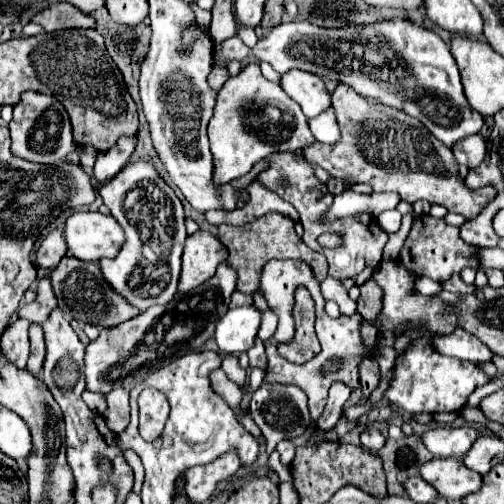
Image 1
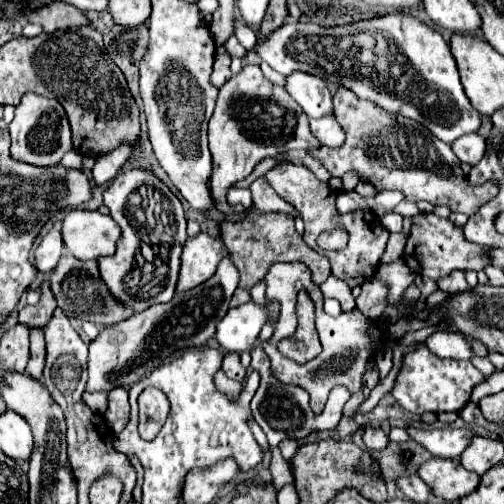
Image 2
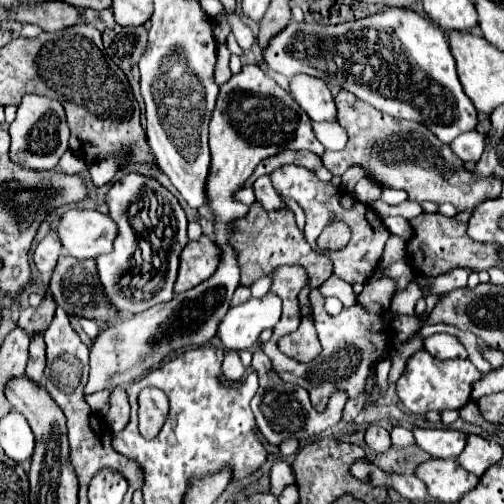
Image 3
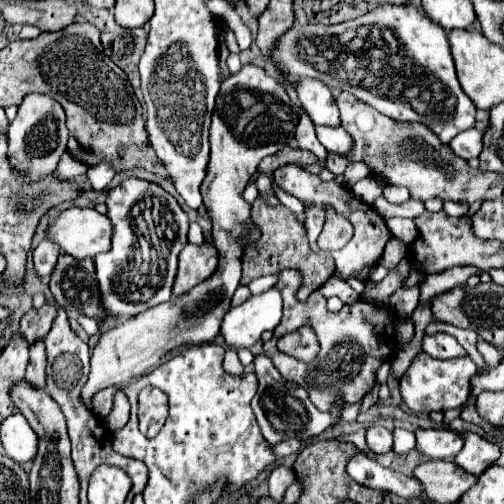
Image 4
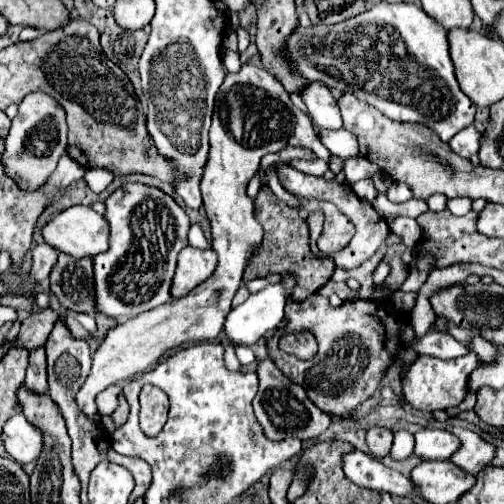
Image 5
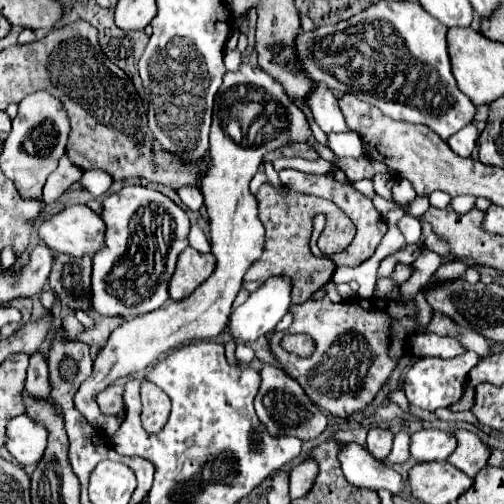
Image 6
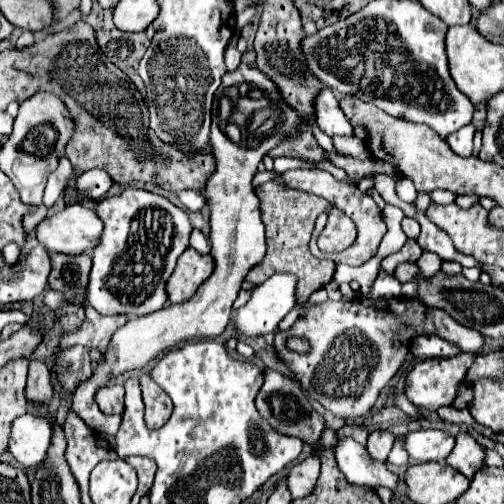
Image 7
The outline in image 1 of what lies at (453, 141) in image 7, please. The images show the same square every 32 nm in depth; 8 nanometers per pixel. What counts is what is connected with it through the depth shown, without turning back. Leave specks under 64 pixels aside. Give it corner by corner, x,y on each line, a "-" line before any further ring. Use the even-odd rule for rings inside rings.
480,134
466,136
464,140
458,140
452,146
452,152
460,164
466,164
468,168
476,168
486,156
486,142

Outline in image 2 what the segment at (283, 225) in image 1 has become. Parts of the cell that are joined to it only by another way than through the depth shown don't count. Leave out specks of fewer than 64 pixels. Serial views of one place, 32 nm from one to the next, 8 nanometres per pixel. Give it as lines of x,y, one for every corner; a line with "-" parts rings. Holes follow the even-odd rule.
252,212
246,219
240,222
224,222
220,227
221,241
224,246
230,248
232,260
236,268
240,270
240,288
252,288
260,276
268,272
268,268
276,262
302,262
308,266
312,272
312,282
322,284
330,276
330,260
322,256
320,252
308,248
304,244
302,236
294,228
294,218
292,214
280,214
280,212
270,212
270,214
258,214

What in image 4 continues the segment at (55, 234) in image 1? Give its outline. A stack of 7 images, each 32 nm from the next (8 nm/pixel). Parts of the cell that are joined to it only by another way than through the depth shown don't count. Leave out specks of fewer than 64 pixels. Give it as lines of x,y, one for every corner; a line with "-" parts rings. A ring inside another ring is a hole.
42,240
34,248
34,270
38,278
44,278
54,270
58,256
60,256
60,248
56,248
56,244
50,240

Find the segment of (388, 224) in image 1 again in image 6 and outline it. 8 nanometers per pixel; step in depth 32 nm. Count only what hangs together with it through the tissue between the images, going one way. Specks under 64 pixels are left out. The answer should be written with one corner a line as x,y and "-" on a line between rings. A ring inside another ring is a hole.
404,216
400,222
398,222
402,234
406,236
406,244
416,244
418,238
420,238
420,222
412,216

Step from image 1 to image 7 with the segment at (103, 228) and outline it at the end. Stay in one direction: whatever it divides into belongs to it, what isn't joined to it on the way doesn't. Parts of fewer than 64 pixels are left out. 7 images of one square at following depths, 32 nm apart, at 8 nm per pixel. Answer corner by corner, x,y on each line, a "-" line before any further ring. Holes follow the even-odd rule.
80,204
66,206
62,212
56,212
48,218
44,218
36,226
36,238
38,242
48,250
48,252
62,252
62,254
82,254
82,252
92,252
92,248
98,244
102,234
102,222
98,216

